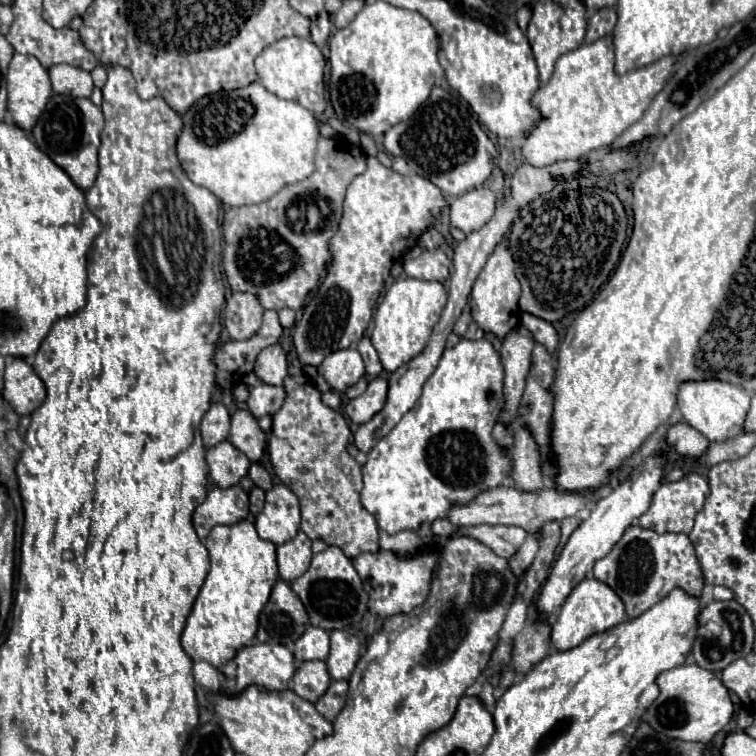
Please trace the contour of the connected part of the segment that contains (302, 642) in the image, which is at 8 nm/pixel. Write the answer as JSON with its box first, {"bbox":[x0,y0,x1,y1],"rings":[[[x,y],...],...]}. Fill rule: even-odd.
{"bbox":[294,626,330,660],"rings":[[[310,626],[298,640],[294,656],[296,660],[326,660],[330,652],[330,632]]]}

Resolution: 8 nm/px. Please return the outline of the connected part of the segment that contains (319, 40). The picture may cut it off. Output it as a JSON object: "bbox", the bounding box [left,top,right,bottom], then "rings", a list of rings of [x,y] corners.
{"bbox":[312,16,330,48],"rings":[[[318,16],[312,20],[312,40],[316,42],[318,48],[322,48],[326,44],[330,36],[330,22],[326,16]]]}

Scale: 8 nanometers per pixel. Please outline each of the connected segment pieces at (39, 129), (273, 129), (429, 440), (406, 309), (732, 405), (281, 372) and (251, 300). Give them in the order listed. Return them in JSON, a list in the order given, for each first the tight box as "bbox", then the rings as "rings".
[{"bbox":[32,94,104,190],"rings":[[[54,94],[42,112],[38,124],[32,130],[32,140],[44,154],[48,154],[80,190],[92,188],[98,176],[98,148],[100,132],[104,128],[104,116],[98,106],[88,98],[74,98],[66,94]]]},{"bbox":[178,82,320,206],"rings":[[[252,82],[250,86],[238,90],[206,96],[198,100],[182,116],[182,120],[184,132],[178,138],[178,160],[184,172],[194,184],[208,188],[226,206],[266,202],[286,184],[296,184],[314,172],[316,142],[320,138],[318,120],[310,110],[302,108],[300,104],[276,98],[260,82]]]},{"bbox":[360,338,512,534],"rings":[[[462,338],[454,348],[444,350],[440,364],[436,372],[426,380],[424,392],[416,406],[406,412],[402,420],[368,452],[368,462],[362,468],[364,488],[360,502],[376,518],[380,530],[386,534],[418,530],[422,524],[432,524],[434,520],[448,518],[450,508],[470,504],[480,492],[510,482],[512,454],[492,438],[492,428],[498,422],[504,406],[502,386],[504,368],[500,354],[486,338]]]},{"bbox":[370,278,446,372],"rings":[[[404,278],[396,280],[386,290],[382,302],[376,308],[374,330],[370,336],[386,372],[394,372],[396,368],[410,362],[412,358],[416,358],[416,354],[424,350],[444,306],[446,306],[446,290],[440,282]]]},{"bbox":[678,380,750,442],"rings":[[[722,380],[682,382],[678,388],[678,406],[692,428],[702,432],[710,442],[722,442],[742,432],[740,426],[744,426],[744,414],[748,414],[750,394],[742,386]]]},{"bbox":[254,344,286,386],"rings":[[[276,344],[276,346],[268,346],[258,354],[256,366],[254,366],[254,374],[258,376],[260,382],[270,384],[270,386],[282,386],[282,380],[286,376],[286,354],[284,350]]]},{"bbox":[224,292,264,340],"rings":[[[234,292],[224,308],[224,324],[234,340],[250,340],[262,326],[264,308],[254,294]]]}]

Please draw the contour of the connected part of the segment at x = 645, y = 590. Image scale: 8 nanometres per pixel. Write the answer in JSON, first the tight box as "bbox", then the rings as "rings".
{"bbox":[594,526,704,618],"rings":[[[630,526],[608,556],[594,564],[594,578],[608,584],[624,602],[626,616],[636,618],[660,598],[664,598],[672,588],[684,588],[688,594],[700,596],[704,588],[702,568],[696,560],[692,542],[686,534],[656,534],[654,530],[644,530],[640,526]]]}

